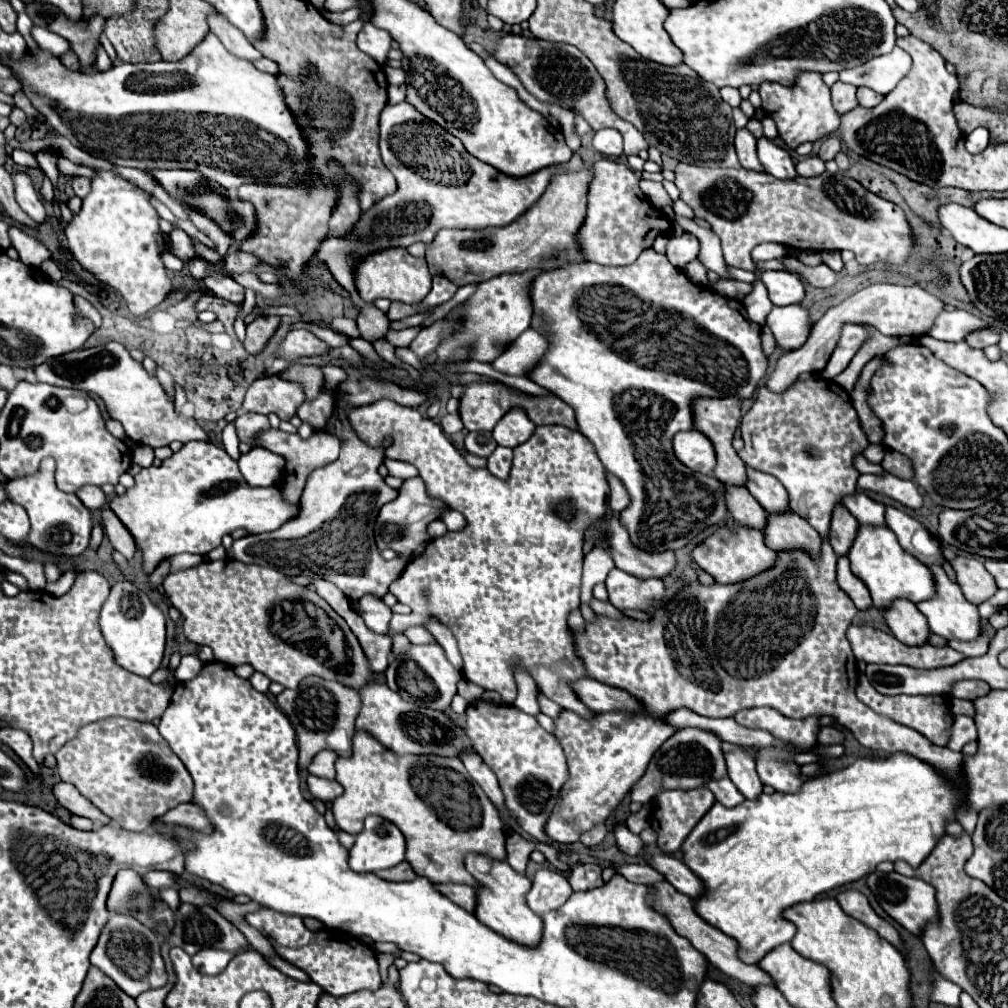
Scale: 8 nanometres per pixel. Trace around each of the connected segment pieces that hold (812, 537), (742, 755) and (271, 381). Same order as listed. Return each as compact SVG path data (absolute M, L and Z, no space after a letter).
M783 511L767 517L763 537L767 547L773 551L787 551L787 549L805 549L811 557L819 557L819 535L817 531L801 519L793 511Z
M733 747L725 751L727 775L733 785L745 795L745 799L757 799L757 795L763 791L763 783L755 771L755 757L755 751L749 751L745 747Z
M277 375L259 377L259 381L255 381L245 395L243 413L275 413L279 419L289 421L303 401L305 395L299 383L283 381Z

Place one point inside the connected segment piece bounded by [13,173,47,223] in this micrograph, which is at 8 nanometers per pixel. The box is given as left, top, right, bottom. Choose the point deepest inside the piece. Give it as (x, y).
(28, 200)

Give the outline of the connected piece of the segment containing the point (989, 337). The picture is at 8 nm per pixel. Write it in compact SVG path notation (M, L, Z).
M977 329L977 331L971 331L965 341L976 349L984 349L989 345L994 345L999 342L999 333L991 331L991 329Z

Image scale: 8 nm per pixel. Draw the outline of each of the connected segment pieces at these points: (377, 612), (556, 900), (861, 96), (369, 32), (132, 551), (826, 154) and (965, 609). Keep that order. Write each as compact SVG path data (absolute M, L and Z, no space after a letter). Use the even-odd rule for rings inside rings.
M365 595L363 599L359 599L359 613L365 619L367 627L373 631L383 631L389 633L389 622L392 617L392 611L385 603L381 603L379 599Z
M541 869L535 873L533 885L525 895L525 901L537 915L543 915L547 911L559 909L569 899L571 893L573 889L561 873L551 869Z
M859 87L857 89L857 101L861 107L875 107L879 101L883 99L883 95L867 89L867 87Z
M367 23L367 25L363 25L363 29L357 37L357 45L363 53L367 53L379 65L383 65L387 59L387 51L391 47L391 37L383 29L375 29L371 23Z
M107 505L101 509L101 525L103 525L113 549L123 553L125 559L133 559L137 555L135 541L131 539L131 533L123 527L123 523L119 523L117 515Z
M833 133L833 135L827 137L825 143L821 145L819 157L821 157L823 161L831 161L831 159L835 159L835 155L837 155L839 151L841 151L841 141L839 141L839 137Z
M935 563L929 567L933 579L935 579L935 595L931 599L925 599L917 605L917 609L927 617L927 623L929 623L929 629L931 633L935 635L941 635L945 639L961 639L961 641L971 641L975 639L975 635L979 635L979 613L977 613L977 607L973 603L967 603L965 595L961 593L959 585L953 583L943 565Z

